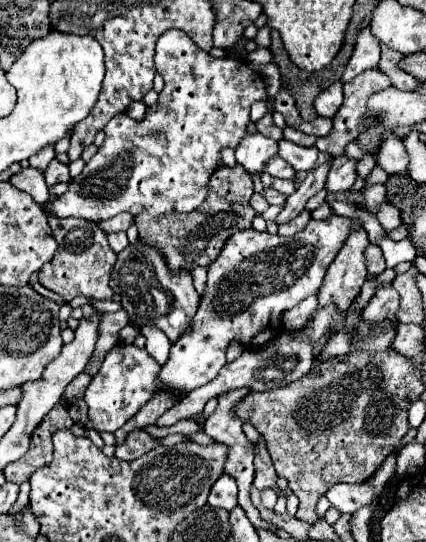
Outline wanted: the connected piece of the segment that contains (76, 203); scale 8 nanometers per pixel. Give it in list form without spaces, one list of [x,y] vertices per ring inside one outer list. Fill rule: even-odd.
[[[170,29],[170,31],[166,31],[166,33],[160,35],[160,39],[158,39],[158,43],[156,43],[154,63],[156,63],[156,71],[162,75],[162,79],[164,79],[164,83],[166,83],[166,87],[164,87],[162,93],[160,93],[158,103],[152,105],[152,107],[148,107],[146,117],[144,117],[144,121],[140,121],[140,123],[138,123],[138,121],[132,121],[126,113],[124,113],[124,115],[116,115],[116,119],[112,119],[112,123],[108,123],[108,125],[104,127],[104,133],[106,133],[104,145],[98,149],[98,153],[96,153],[96,155],[86,163],[86,167],[84,167],[84,169],[94,169],[94,171],[90,171],[90,173],[84,175],[84,177],[82,177],[82,173],[80,173],[74,181],[70,181],[68,191],[66,191],[64,195],[60,195],[52,205],[48,205],[48,209],[44,209],[46,215],[54,215],[54,217],[80,217],[80,219],[86,219],[86,221],[100,223],[100,221],[112,219],[114,215],[118,215],[118,213],[122,213],[122,211],[128,211],[128,213],[132,213],[132,215],[138,215],[138,213],[142,213],[144,209],[148,209],[148,213],[156,217],[156,215],[168,215],[170,211],[176,211],[176,213],[190,213],[190,211],[198,209],[200,203],[204,203],[204,199],[208,197],[208,183],[210,183],[210,177],[212,177],[212,173],[222,165],[222,155],[220,155],[222,149],[224,149],[224,147],[232,147],[232,149],[238,147],[238,143],[240,143],[242,137],[246,135],[246,127],[248,127],[248,123],[250,123],[250,107],[252,107],[252,103],[254,103],[254,101],[266,101],[266,99],[268,99],[264,81],[262,81],[262,77],[260,77],[256,71],[252,71],[244,61],[230,59],[230,57],[220,57],[220,59],[216,59],[216,57],[208,55],[206,51],[200,51],[200,47],[196,47],[196,43],[192,43],[192,39],[188,39],[188,35],[184,35],[184,31],[178,31],[178,29]]]

